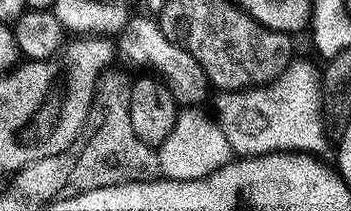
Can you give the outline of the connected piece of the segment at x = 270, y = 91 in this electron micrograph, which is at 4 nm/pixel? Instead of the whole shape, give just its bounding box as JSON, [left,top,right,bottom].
[214,60,334,160]

